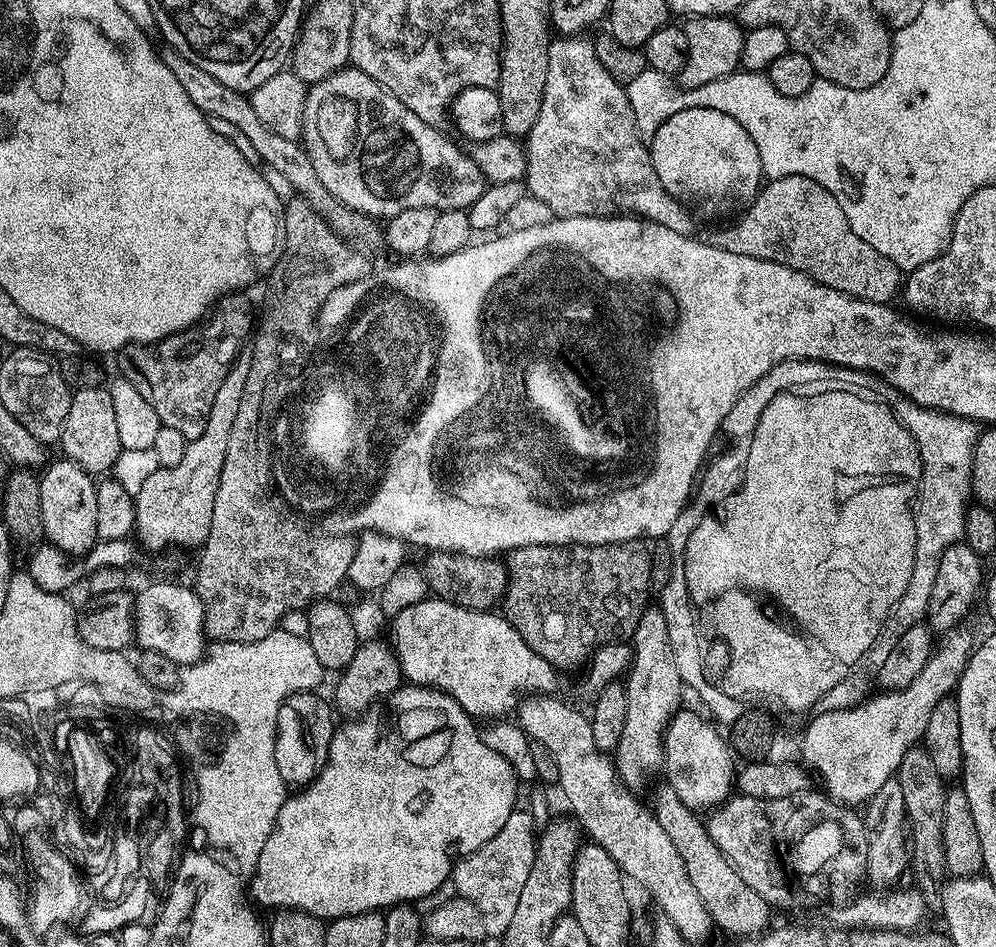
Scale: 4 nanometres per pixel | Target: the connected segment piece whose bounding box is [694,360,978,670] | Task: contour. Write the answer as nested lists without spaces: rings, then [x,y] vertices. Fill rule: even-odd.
[[[784,360],[773,366],[765,376],[758,378],[758,382],[754,382],[750,390],[740,395],[738,402],[734,402],[730,417],[731,424],[733,423],[732,441],[713,464],[711,461],[703,469],[702,479],[694,492],[694,500],[700,504],[715,505],[736,491],[737,481],[744,471],[744,459],[750,450],[748,435],[756,427],[758,418],[762,418],[762,410],[766,410],[766,406],[770,406],[770,402],[774,402],[774,398],[781,392],[802,390],[805,389],[802,388],[804,386],[825,386],[830,390],[858,392],[888,405],[900,425],[912,435],[916,449],[920,451],[920,480],[916,484],[916,494],[912,501],[914,571],[910,573],[910,583],[907,584],[902,598],[898,598],[894,610],[890,610],[879,638],[863,659],[865,665],[869,664],[872,670],[878,670],[886,662],[886,658],[890,658],[894,642],[898,642],[898,638],[906,634],[912,624],[919,624],[927,617],[930,594],[934,591],[934,578],[938,578],[938,562],[942,562],[942,554],[946,554],[950,546],[959,544],[964,539],[964,495],[967,497],[972,489],[972,455],[978,428],[973,421],[965,420],[963,416],[950,416],[944,412],[933,412],[930,408],[919,408],[913,400],[907,400],[898,390],[883,383],[871,372],[839,368],[820,361]]]

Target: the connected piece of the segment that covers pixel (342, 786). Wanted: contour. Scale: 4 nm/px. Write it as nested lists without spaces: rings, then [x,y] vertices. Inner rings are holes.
[[[401,686],[388,697],[386,707],[388,709],[385,710],[384,716],[380,710],[369,710],[359,722],[347,723],[350,725],[342,728],[337,727],[332,734],[328,761],[316,781],[307,788],[301,788],[295,794],[289,795],[282,810],[278,810],[276,827],[266,838],[264,852],[259,855],[256,872],[250,881],[250,894],[252,890],[253,898],[262,907],[305,912],[325,922],[331,922],[343,916],[387,910],[393,904],[415,902],[438,890],[442,882],[450,879],[457,857],[478,850],[483,844],[490,842],[490,838],[494,838],[494,834],[498,834],[502,826],[506,826],[506,818],[510,818],[510,814],[517,807],[516,775],[506,762],[506,758],[502,758],[502,754],[494,754],[494,750],[486,746],[481,729],[475,728],[477,725],[473,717],[466,715],[462,706],[454,702],[454,698],[432,688]]]

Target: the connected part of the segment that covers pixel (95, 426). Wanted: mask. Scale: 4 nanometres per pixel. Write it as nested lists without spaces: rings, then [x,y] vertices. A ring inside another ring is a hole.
[[[107,387],[78,389],[72,392],[70,410],[66,410],[66,422],[62,426],[58,448],[64,451],[61,453],[67,459],[73,460],[87,472],[93,474],[111,473],[112,467],[118,462],[122,449],[118,440],[113,399]]]

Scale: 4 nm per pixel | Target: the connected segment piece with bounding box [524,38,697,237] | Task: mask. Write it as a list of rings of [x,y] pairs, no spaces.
[[[556,38],[548,45],[548,69],[546,70],[546,90],[542,94],[542,108],[538,114],[538,120],[526,136],[526,151],[528,153],[528,169],[525,172],[525,185],[529,195],[545,202],[550,207],[553,217],[564,219],[566,217],[600,217],[621,215],[633,215],[637,218],[646,219],[654,224],[666,226],[676,234],[683,237],[693,237],[697,232],[696,222],[691,212],[679,200],[674,199],[658,180],[658,174],[654,171],[651,151],[637,133],[637,126],[633,122],[633,110],[628,102],[628,94],[625,85],[619,84],[610,74],[606,74],[606,68],[598,62],[596,57],[596,46],[588,38]]]

